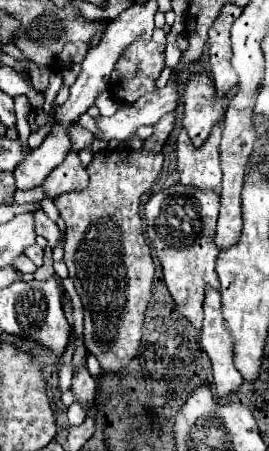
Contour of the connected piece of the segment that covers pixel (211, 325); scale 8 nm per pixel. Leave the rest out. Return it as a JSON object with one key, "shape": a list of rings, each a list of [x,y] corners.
{"shape":[[[206,287],[204,327],[202,327],[200,347],[212,361],[214,387],[216,387],[218,397],[228,397],[230,393],[236,393],[238,387],[242,385],[242,375],[234,369],[232,341],[224,327],[220,293],[212,287]]]}

